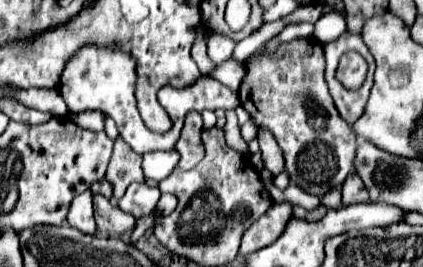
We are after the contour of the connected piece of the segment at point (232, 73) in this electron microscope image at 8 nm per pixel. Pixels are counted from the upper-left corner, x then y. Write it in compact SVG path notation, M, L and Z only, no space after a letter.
M228 59L228 61L224 61L222 65L218 65L218 67L216 67L212 73L208 73L206 77L220 81L222 85L230 87L232 91L238 91L238 85L242 83L242 77L244 77L242 61L234 61L234 59Z

